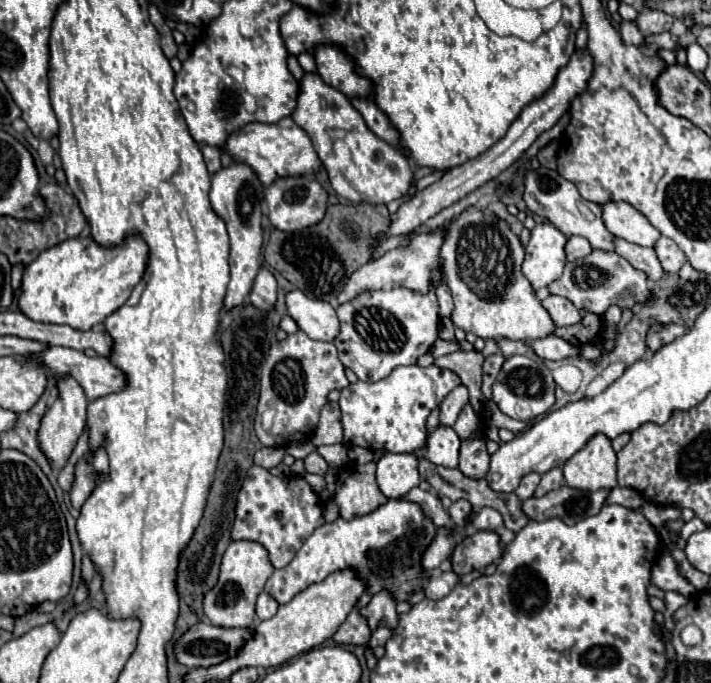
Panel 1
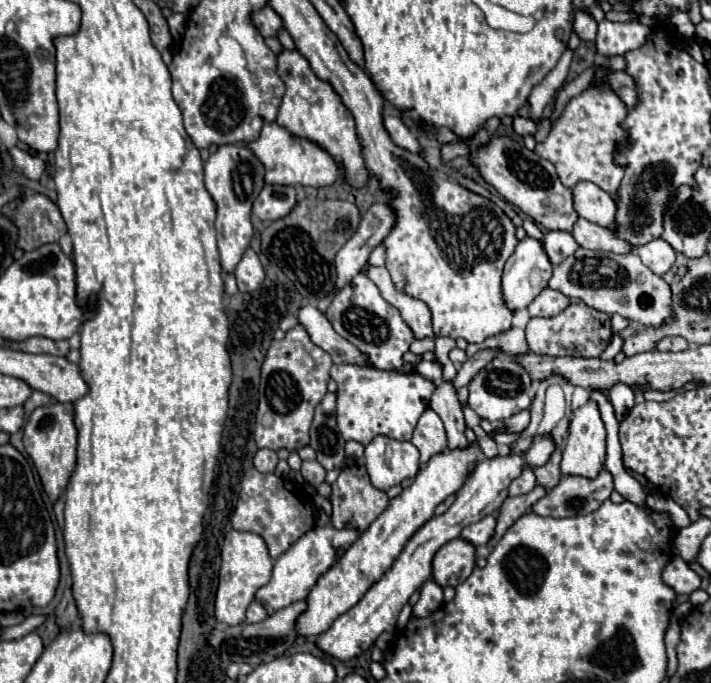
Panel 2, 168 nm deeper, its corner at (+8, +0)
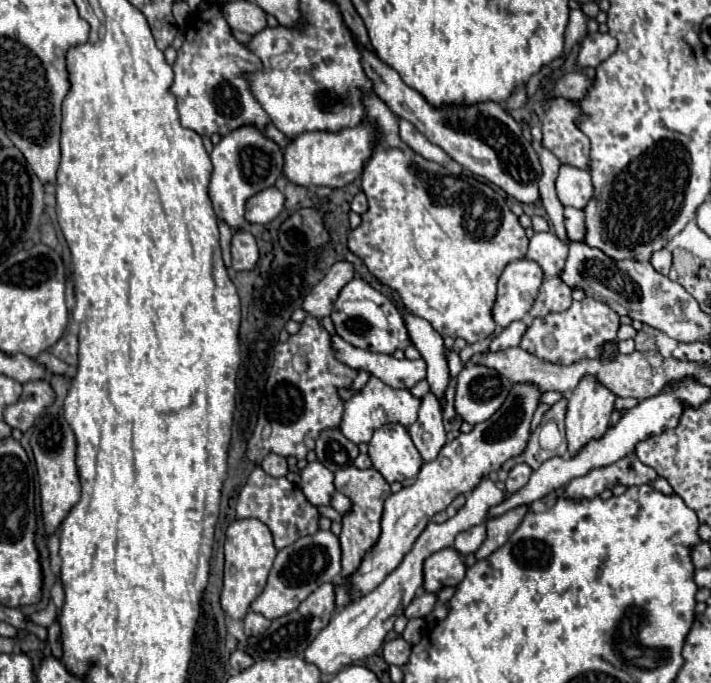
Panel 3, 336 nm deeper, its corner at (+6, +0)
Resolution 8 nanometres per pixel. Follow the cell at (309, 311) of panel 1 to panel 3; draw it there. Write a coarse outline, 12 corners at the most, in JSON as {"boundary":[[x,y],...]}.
{"boundary":[[333,337],[337,357],[393,389],[426,378],[423,359],[395,359]]}

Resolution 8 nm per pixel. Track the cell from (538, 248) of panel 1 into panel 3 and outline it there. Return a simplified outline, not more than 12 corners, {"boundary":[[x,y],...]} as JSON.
{"boundary":[[535,261],[509,263],[497,283],[493,321],[523,319],[539,293]]}

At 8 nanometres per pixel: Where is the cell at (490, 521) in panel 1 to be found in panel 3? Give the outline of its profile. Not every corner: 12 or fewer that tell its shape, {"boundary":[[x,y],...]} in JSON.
{"boundary":[[475,525],[455,537],[453,549],[471,555],[485,539],[485,525]]}

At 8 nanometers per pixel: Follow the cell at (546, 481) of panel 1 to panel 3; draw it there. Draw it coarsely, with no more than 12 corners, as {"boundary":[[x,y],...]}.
{"boundary":[[511,509],[489,519],[487,539],[475,553],[485,559],[517,529],[527,509]]}

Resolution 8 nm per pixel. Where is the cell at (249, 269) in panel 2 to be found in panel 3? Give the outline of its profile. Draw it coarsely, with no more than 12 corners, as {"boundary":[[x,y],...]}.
{"boundary":[[245,229],[233,231],[231,265],[253,269],[259,251]]}

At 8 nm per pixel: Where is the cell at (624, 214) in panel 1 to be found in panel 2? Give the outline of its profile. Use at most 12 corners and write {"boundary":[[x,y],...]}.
{"boundary":[[589,181],[573,189],[579,217],[617,229],[617,203]]}

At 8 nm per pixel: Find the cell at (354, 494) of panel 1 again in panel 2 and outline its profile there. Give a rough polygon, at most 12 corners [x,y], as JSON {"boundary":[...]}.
{"boundary":[[363,465],[345,467],[331,485],[335,529],[367,529],[389,497]]}

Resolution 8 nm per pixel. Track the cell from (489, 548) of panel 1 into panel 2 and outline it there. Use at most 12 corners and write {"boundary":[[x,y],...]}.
{"boundary":[[445,543],[433,559],[433,579],[457,587],[475,567],[475,545]]}

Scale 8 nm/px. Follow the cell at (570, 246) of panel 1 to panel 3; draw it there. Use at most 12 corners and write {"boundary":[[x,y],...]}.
{"boundary":[[535,233],[527,259],[545,277],[565,265],[567,245],[555,233]]}

